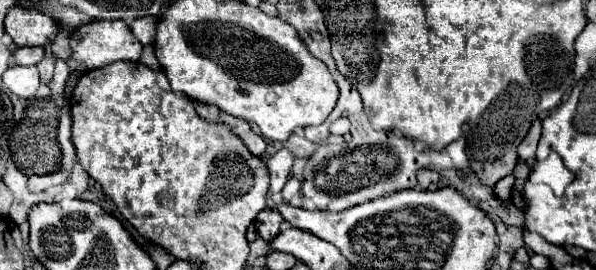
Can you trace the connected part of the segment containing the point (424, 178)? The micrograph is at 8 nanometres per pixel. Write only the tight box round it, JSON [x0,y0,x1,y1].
[416,169,438,189]

